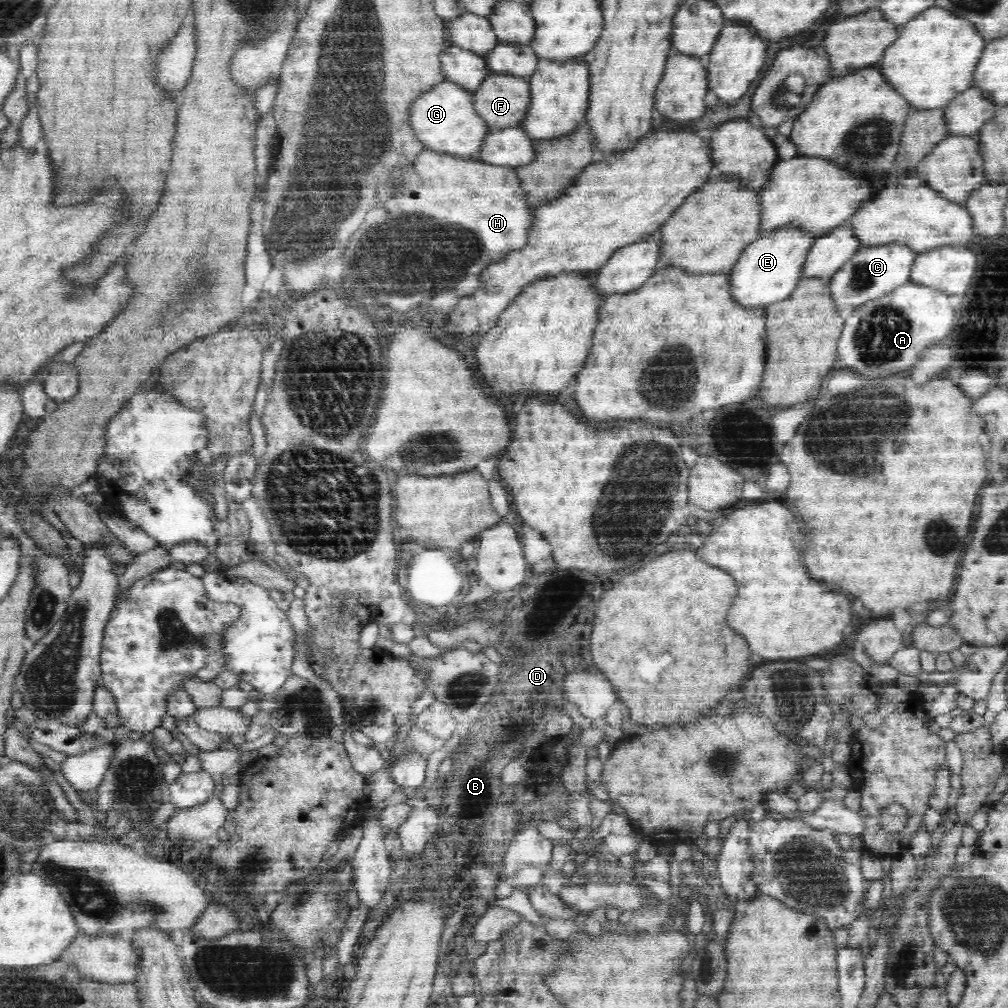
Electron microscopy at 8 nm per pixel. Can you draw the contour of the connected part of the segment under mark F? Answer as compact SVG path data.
M489 73L478 86L478 90L472 92L475 112L482 118L490 129L502 127L519 127L519 122L527 108L527 102L530 100L530 85L527 84L525 77L516 77L508 74Z

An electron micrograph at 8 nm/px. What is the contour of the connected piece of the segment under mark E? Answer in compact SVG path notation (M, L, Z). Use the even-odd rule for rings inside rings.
M796 228L761 231L760 236L744 248L730 272L727 284L731 300L741 308L756 308L788 298L802 279L802 266L815 238Z

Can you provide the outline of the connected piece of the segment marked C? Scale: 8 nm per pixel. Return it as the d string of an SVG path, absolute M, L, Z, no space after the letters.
M900 243L880 246L861 246L850 260L832 276L827 287L836 309L864 305L865 302L884 297L894 289L910 282L912 264L917 252Z

